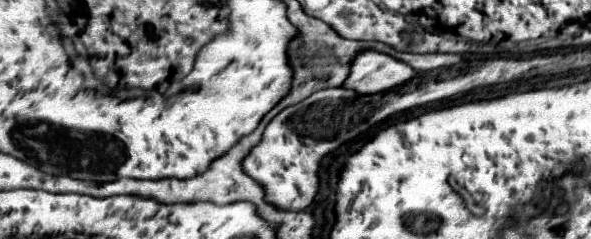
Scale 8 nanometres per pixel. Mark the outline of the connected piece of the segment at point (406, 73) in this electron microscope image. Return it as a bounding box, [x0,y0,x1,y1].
[343,51,417,95]

